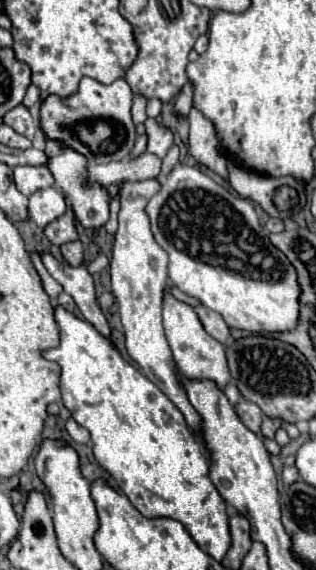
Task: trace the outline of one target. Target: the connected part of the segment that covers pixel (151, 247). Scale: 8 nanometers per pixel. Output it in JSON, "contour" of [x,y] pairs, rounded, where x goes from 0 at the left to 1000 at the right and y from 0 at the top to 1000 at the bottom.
{"contour":[[[497,316],[421,319],[389,326],[383,340],[383,368],[377,368],[377,400],[364,407],[358,428],[358,453],[351,453],[351,505],[377,533],[383,568],[396,582],[396,611],[415,632],[440,639],[453,656],[497,677],[509,688],[535,695],[535,702],[579,723],[592,747],[636,765],[642,737],[623,719],[604,712],[573,667],[566,649],[547,632],[541,611],[528,604],[516,565],[509,565],[509,540],[516,540],[516,516],[528,505],[528,449],[522,439],[484,421],[472,382],[459,379],[459,358],[503,337]]]}

